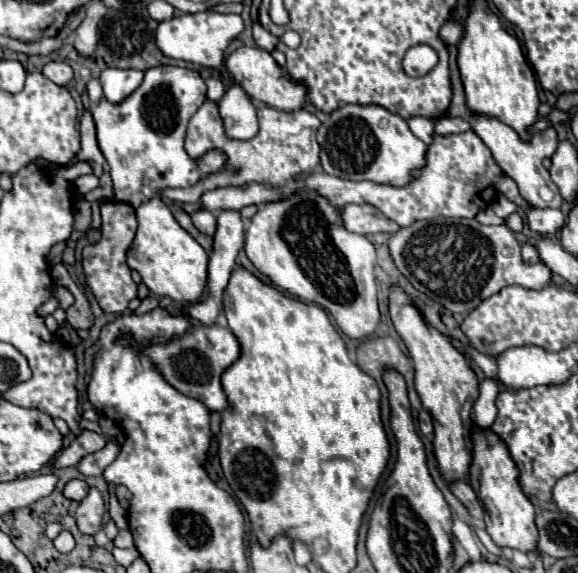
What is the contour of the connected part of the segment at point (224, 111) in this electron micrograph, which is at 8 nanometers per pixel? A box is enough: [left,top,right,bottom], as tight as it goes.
[218,84,258,140]

